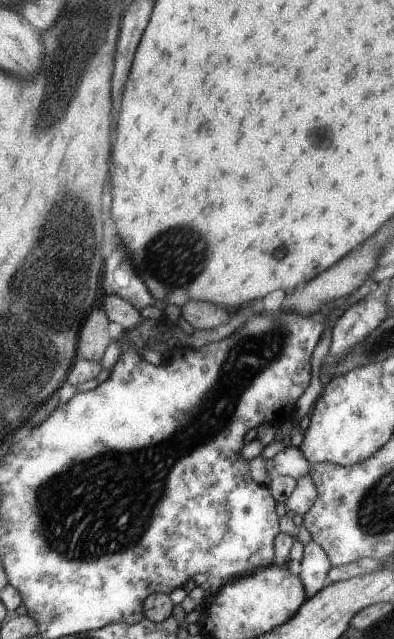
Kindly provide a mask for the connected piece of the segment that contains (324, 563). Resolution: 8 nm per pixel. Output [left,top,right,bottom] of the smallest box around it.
[299,541,333,596]

